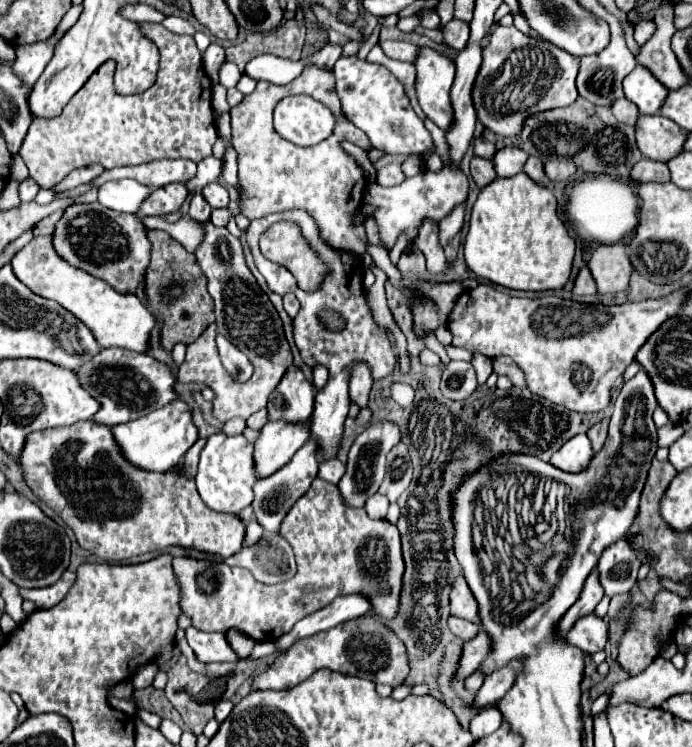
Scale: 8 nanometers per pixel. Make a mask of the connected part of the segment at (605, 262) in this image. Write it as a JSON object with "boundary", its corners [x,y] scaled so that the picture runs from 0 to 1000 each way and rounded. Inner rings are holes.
{"boundary":[[[887,325],[887,328],[867,328],[853,349],[850,360],[861,376],[864,392],[896,392],[908,384],[908,373],[913,365],[913,355],[905,339],[902,325]]]}

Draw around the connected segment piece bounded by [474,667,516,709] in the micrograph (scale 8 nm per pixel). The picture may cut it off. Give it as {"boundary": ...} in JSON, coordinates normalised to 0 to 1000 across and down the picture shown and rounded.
{"boundary":[[[728,893],[728,898],[714,898],[711,904],[705,904],[699,909],[694,925],[688,928],[685,949],[697,949],[702,944],[714,944],[734,925],[734,920],[740,920],[743,898],[746,898],[746,893]]]}

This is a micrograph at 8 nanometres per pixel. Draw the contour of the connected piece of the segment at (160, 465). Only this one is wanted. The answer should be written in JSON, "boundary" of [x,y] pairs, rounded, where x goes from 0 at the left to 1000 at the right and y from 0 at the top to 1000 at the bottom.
{"boundary":[[[249,537],[197,564],[165,569],[162,582],[179,614],[194,625],[217,633],[237,633],[246,625],[251,625],[286,588],[286,577],[277,566],[275,545],[263,537]]]}

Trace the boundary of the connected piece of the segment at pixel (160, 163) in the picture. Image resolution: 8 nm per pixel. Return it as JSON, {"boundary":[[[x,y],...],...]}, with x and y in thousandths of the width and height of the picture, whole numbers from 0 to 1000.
{"boundary":[[[228,213],[220,218],[205,218],[197,224],[171,224],[171,226],[153,226],[145,237],[133,240],[130,248],[145,250],[150,242],[165,240],[197,240],[205,248],[217,250],[237,250],[243,245],[266,245],[283,232],[283,218],[275,213]]]}

